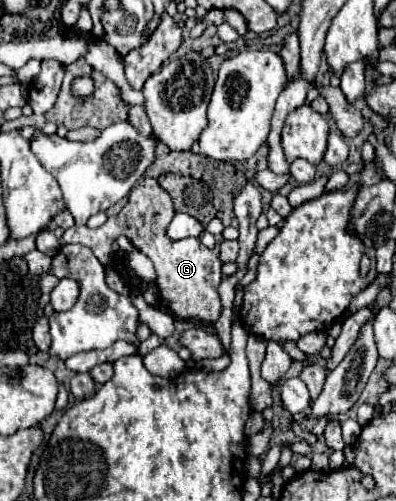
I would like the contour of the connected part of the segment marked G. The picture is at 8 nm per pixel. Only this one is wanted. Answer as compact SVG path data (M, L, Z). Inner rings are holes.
M142 178L136 188L130 192L128 204L120 210L118 216L108 218L108 222L96 230L88 226L72 226L64 232L60 238L60 244L84 244L92 248L96 258L105 266L114 258L112 242L118 236L126 236L140 252L144 252L156 268L156 284L160 288L160 298L170 306L170 310L178 318L188 320L202 320L206 324L214 324L222 312L218 286L222 282L222 262L218 254L204 244L200 244L198 238L184 238L178 242L170 242L166 236L166 228L174 216L172 200L166 190L158 186L154 178Z

